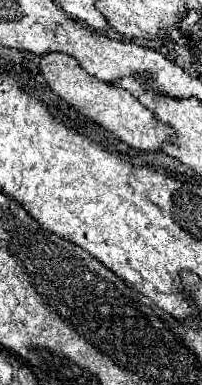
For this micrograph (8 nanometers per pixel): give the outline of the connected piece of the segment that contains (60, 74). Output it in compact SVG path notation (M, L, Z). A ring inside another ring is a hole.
M45 53L39 61L41 73L47 79L49 87L57 91L55 95L65 99L79 115L87 117L89 121L97 123L99 127L113 133L123 143L141 149L141 151L157 151L161 145L171 137L171 129L157 121L149 109L145 109L129 91L115 91L119 87L113 87L109 83L99 81L97 77L91 77L85 69L79 69L79 63L71 55L63 53Z

